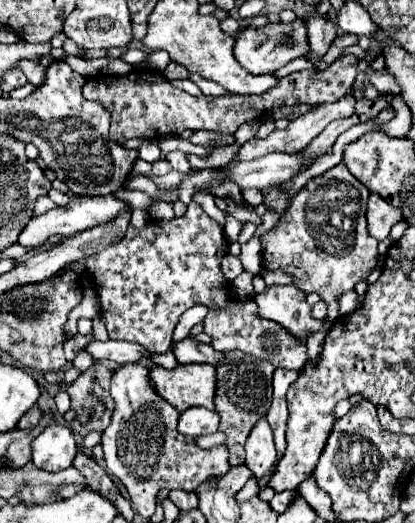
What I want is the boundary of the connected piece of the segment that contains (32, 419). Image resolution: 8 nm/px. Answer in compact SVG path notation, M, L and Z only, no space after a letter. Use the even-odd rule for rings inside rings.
M34 405L28 413L24 413L24 417L20 419L18 429L30 429L30 427L36 427L36 425L40 423L42 415L44 415L44 411L40 409L40 405Z

